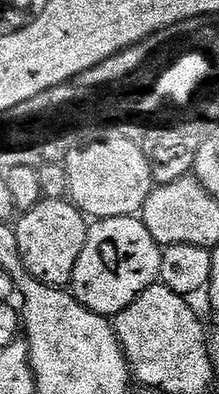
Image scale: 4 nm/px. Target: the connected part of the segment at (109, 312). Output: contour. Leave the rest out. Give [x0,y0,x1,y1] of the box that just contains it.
[70,215,162,318]

